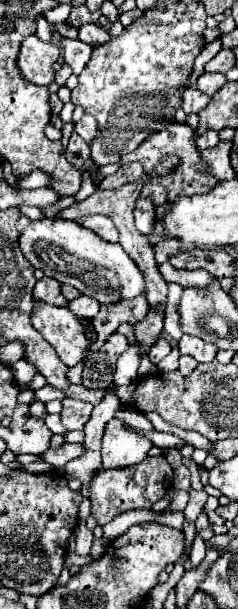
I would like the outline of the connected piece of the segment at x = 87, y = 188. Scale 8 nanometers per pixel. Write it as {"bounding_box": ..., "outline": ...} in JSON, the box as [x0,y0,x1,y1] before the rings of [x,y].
{"bounding_box":[76,172,95,202],"outline":[[[88,172],[82,173],[82,184],[80,192],[76,194],[76,202],[86,199],[93,193],[94,190],[95,187],[90,174]]]}

